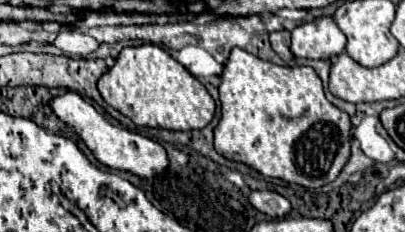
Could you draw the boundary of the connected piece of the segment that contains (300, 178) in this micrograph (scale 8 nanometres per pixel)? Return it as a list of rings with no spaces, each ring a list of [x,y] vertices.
[[[242,48],[230,52],[220,84],[222,116],[214,128],[214,148],[228,160],[244,162],[270,178],[282,178],[306,188],[320,188],[338,178],[350,156],[350,116],[324,96],[322,82],[310,66],[276,66]]]

